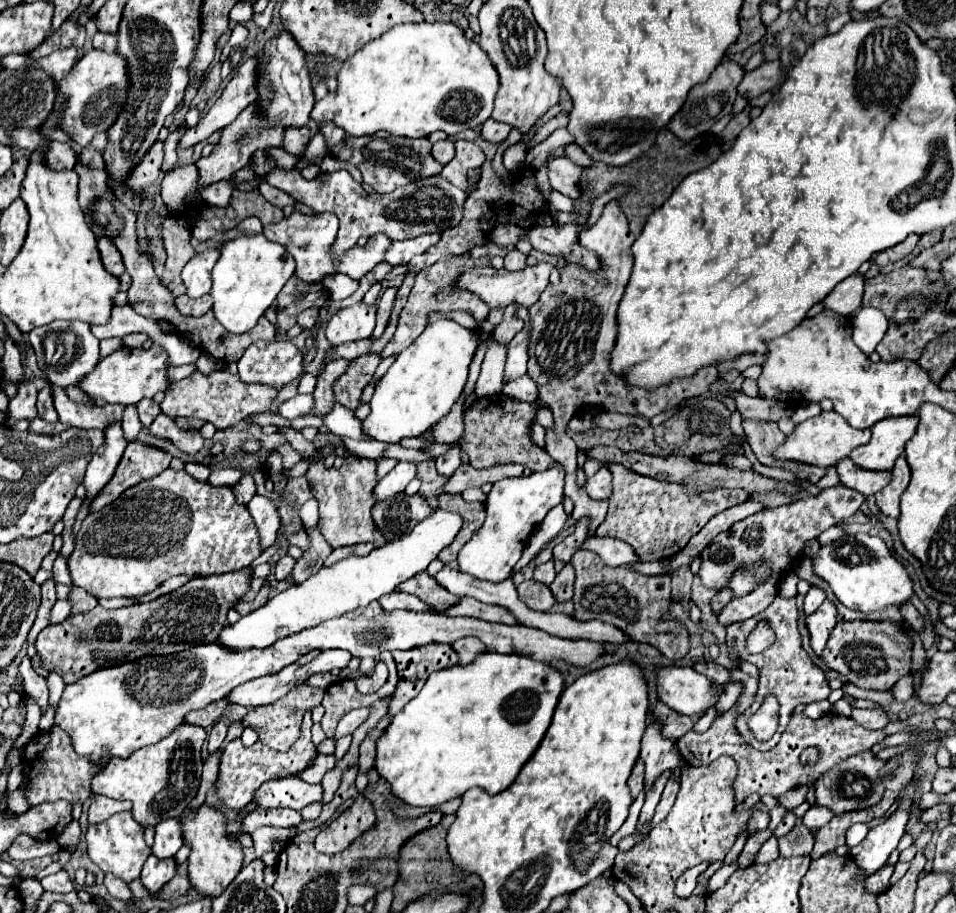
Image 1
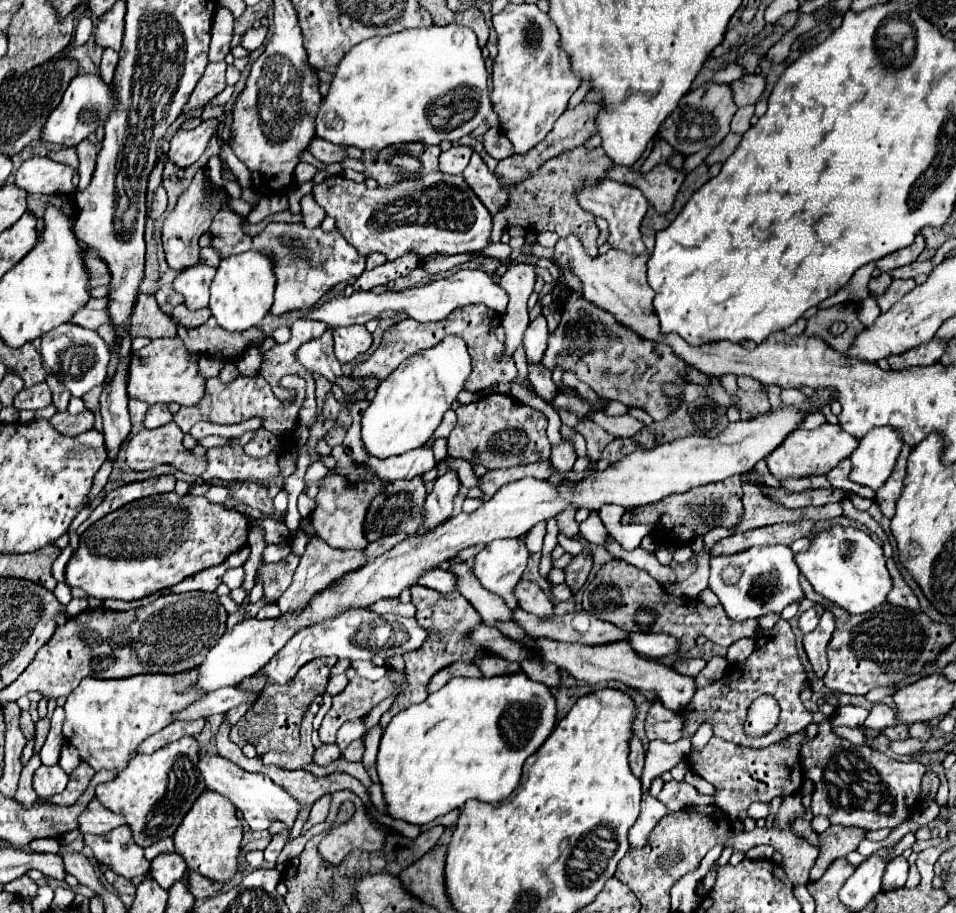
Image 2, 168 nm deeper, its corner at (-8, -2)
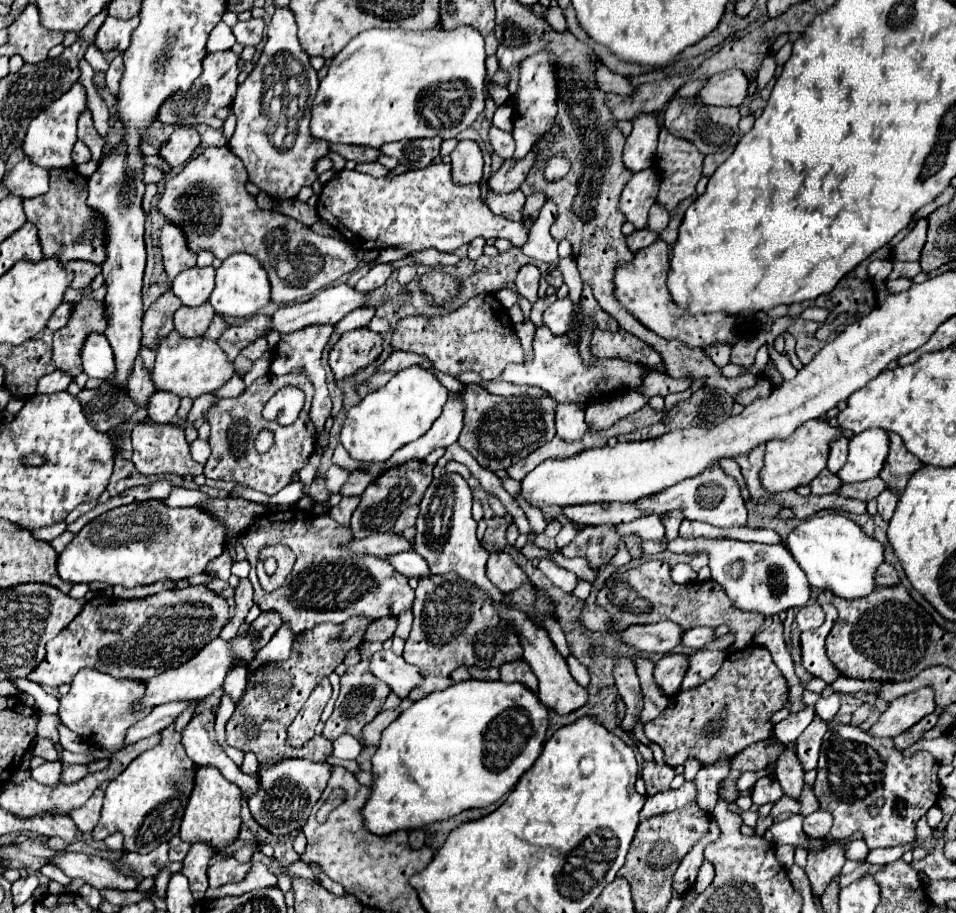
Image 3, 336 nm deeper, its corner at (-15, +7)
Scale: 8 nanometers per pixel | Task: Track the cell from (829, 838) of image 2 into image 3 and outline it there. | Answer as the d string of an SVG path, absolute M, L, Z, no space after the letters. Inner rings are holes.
M810 840L812 842L812 852L808 854L808 864L804 868L810 886L812 886L812 894L814 896L822 896L822 892L826 890L826 886L840 874L842 866L844 866L844 848L842 844L834 844L834 846L822 846L824 840Z

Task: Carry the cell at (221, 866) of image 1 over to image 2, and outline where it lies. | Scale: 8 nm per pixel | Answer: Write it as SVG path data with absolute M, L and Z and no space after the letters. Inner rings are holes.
M209 789L205 791L205 795L199 797L193 809L183 817L181 825L177 827L173 835L175 851L185 859L189 871L197 871L203 877L211 881L219 881L219 883L229 883L233 875L237 873L241 837L243 837L243 827L233 803L227 797L221 797L219 793L213 793Z

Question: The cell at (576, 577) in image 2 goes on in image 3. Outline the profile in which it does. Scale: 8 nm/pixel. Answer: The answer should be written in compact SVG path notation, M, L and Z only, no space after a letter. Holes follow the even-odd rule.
M600 524L600 526L586 526L576 534L576 538L562 548L562 554L566 558L582 556L590 562L594 570L604 566L618 550L618 544L624 542L632 560L638 560L644 556L642 552L642 540L636 536L620 536L616 532L614 524Z

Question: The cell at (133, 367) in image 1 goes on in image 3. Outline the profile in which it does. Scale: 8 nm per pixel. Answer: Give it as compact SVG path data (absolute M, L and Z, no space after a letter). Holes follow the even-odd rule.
M176 330L164 338L156 350L156 364L152 372L152 382L158 390L172 392L180 398L198 398L202 394L210 394L224 386L234 376L234 364L228 360L218 342L200 336L200 338L184 338Z

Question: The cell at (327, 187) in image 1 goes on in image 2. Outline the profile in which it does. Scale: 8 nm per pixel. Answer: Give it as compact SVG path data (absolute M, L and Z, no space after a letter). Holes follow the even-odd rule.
M429 173L389 189L367 189L365 183L333 175L313 187L313 197L327 215L337 219L345 239L361 255L373 251L383 253L387 259L397 259L407 251L417 251L421 257L431 253L455 255L481 251L489 243L491 215L461 175Z

